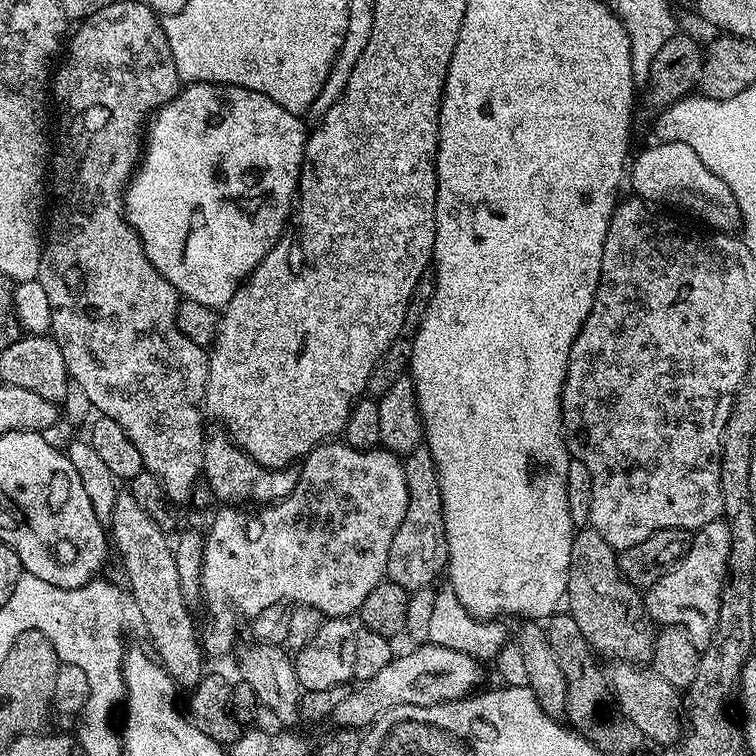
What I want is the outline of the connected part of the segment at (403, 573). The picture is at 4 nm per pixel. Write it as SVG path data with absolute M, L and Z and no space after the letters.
M426 446L418 447L403 457L403 462L408 505L406 518L402 518L402 526L398 526L394 542L390 542L386 576L389 581L397 583L411 594L421 588L431 589L439 576L441 579L448 566L448 543L442 510L442 490L438 486L438 470L430 450Z

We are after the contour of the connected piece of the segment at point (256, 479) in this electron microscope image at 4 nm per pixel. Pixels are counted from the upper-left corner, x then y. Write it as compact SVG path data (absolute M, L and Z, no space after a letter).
M223 431L216 432L204 441L203 479L211 495L228 506L244 506L247 500L253 500L256 506L267 506L277 500L286 498L294 490L300 477L295 467L263 468L256 460L251 460L247 452L236 443L231 435Z

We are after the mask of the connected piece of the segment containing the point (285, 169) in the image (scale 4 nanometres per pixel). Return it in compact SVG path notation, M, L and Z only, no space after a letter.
M188 84L181 87L176 93L176 97L169 104L163 104L161 108L157 108L154 115L151 117L150 123L146 128L146 147L142 152L142 159L139 161L138 167L124 193L124 210L126 219L136 233L140 235L140 243L144 245L144 253L148 255L148 261L156 267L160 275L165 276L171 284L176 287L184 300L193 300L202 306L213 310L223 309L224 305L230 302L230 298L234 298L234 294L240 289L241 284L247 281L248 275L262 262L262 258L266 258L266 254L272 247L280 241L280 236L283 234L286 225L289 223L290 217L294 211L294 205L298 199L298 189L300 187L300 169L304 163L304 147L308 141L308 132L299 115L294 112L287 112L282 106L278 106L278 102L274 102L270 98L266 98L266 94L258 94L258 90L246 90L242 86L234 86L233 84Z

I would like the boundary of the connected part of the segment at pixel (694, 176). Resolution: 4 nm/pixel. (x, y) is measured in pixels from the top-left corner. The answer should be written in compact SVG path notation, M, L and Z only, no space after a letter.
M669 140L656 142L635 160L636 157L630 164L630 180L632 176L632 188L636 191L633 193L639 199L653 205L673 204L676 208L685 208L690 215L708 224L704 226L718 232L732 234L741 227L738 202L734 194L730 194L730 186L711 172L690 146Z

